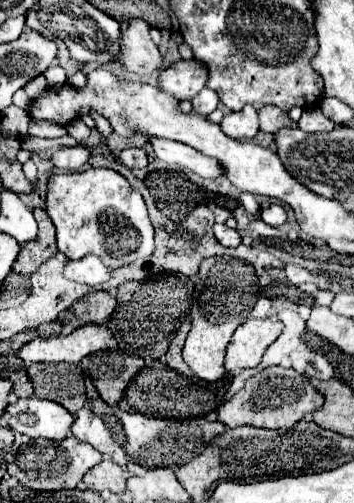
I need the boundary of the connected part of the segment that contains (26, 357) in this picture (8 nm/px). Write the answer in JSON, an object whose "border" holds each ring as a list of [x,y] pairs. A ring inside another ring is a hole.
{"border":[[[87,324],[71,334],[63,336],[51,336],[51,338],[33,338],[27,342],[19,356],[23,362],[79,362],[87,354],[93,354],[97,350],[115,350],[117,340],[113,338],[111,330],[107,326],[99,324]]]}

